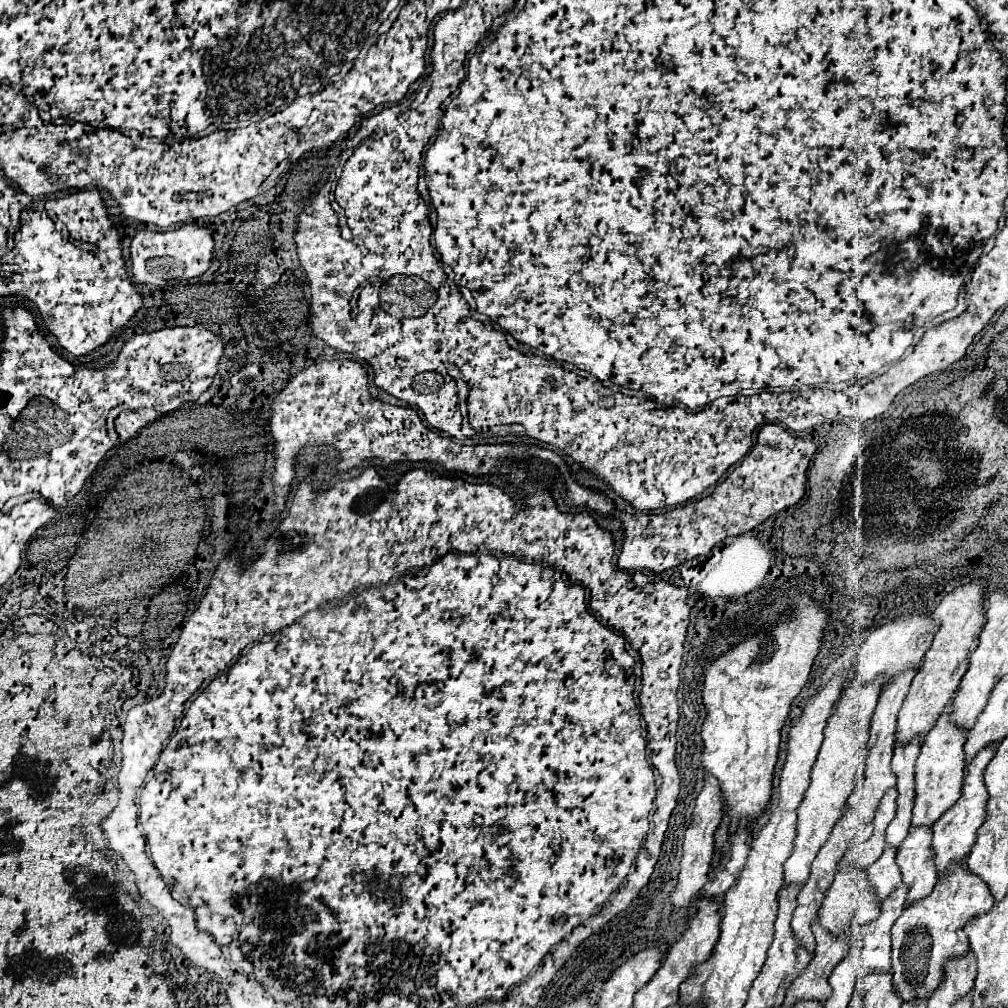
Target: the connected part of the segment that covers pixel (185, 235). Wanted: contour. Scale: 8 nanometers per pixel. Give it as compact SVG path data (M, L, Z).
M188 223L178 229L170 229L166 233L142 229L132 239L130 259L132 259L132 275L136 283L164 287L168 283L192 279L206 273L214 259L214 239L206 227L196 223Z

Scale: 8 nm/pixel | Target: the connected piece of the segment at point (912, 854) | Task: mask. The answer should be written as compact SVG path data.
M910 827L908 837L896 851L896 863L902 871L902 881L910 887L906 903L914 903L932 893L938 881L938 871L932 859L930 827Z

